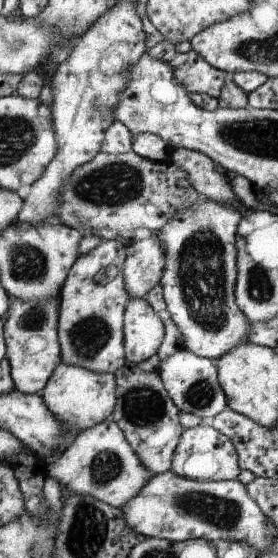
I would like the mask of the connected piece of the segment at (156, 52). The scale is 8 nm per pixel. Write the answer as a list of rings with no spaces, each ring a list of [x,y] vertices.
[[[163,40],[148,51],[149,56],[170,64],[174,68],[175,78],[190,93],[205,93],[219,99],[231,75],[215,68],[202,54],[192,49],[187,53],[174,51],[173,44],[169,41]]]

